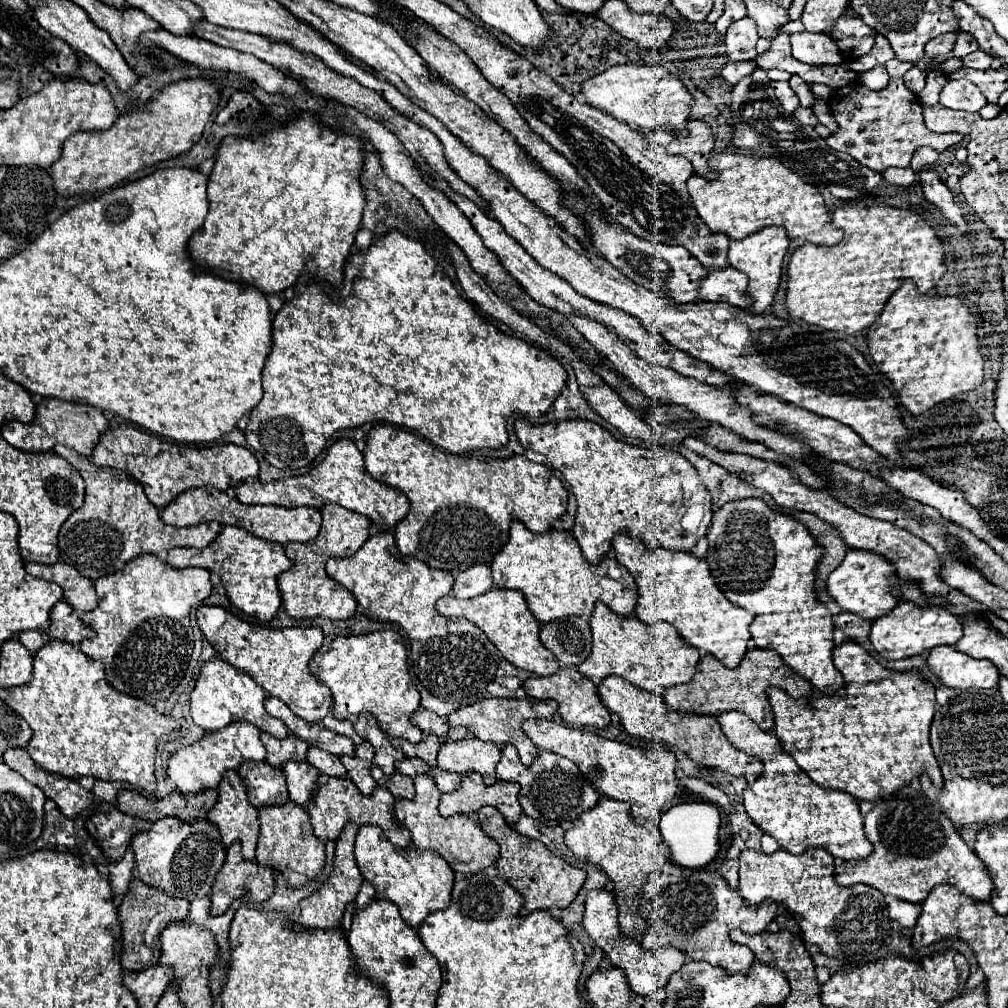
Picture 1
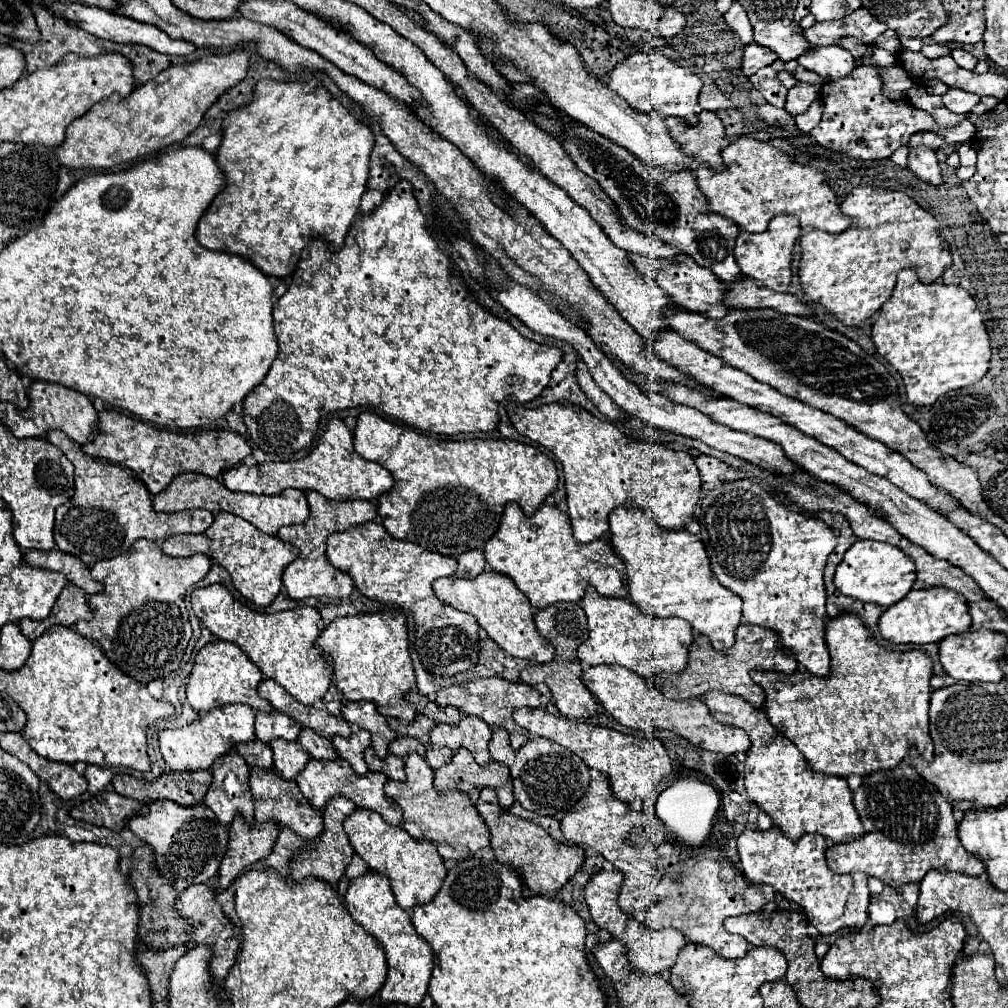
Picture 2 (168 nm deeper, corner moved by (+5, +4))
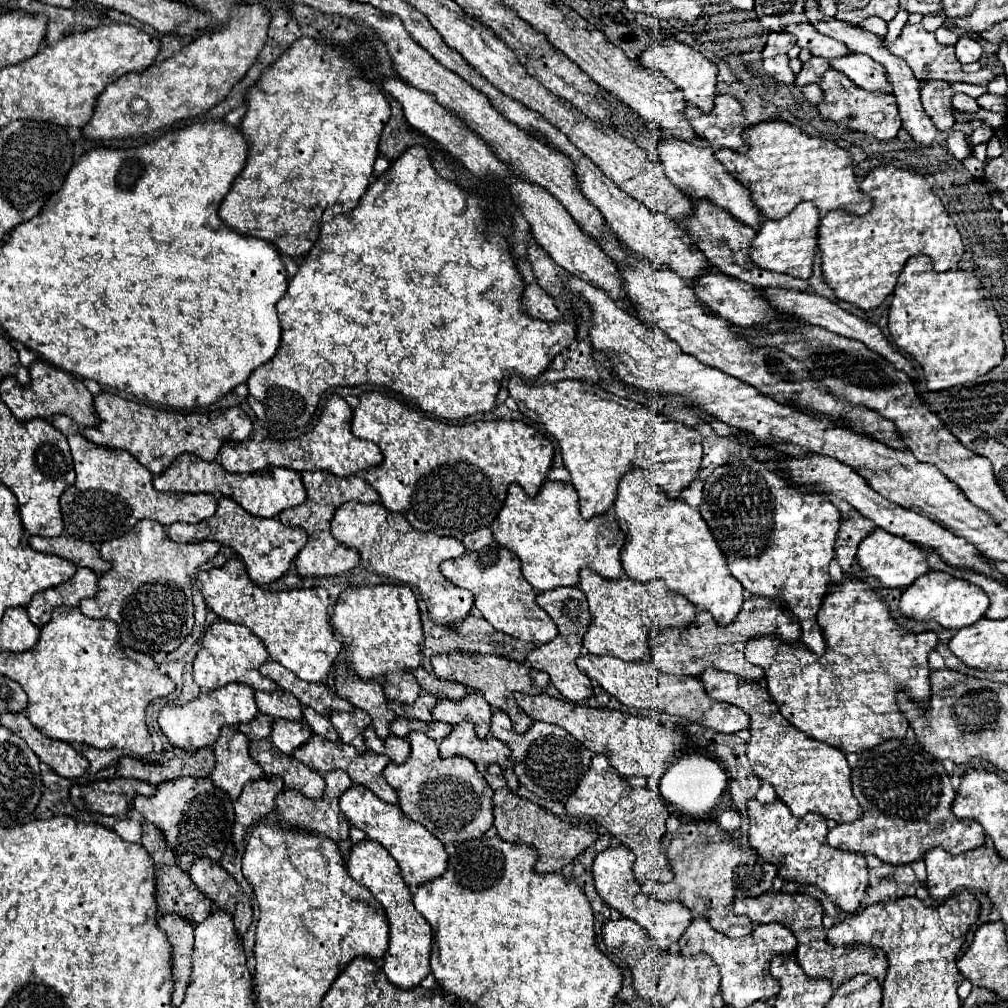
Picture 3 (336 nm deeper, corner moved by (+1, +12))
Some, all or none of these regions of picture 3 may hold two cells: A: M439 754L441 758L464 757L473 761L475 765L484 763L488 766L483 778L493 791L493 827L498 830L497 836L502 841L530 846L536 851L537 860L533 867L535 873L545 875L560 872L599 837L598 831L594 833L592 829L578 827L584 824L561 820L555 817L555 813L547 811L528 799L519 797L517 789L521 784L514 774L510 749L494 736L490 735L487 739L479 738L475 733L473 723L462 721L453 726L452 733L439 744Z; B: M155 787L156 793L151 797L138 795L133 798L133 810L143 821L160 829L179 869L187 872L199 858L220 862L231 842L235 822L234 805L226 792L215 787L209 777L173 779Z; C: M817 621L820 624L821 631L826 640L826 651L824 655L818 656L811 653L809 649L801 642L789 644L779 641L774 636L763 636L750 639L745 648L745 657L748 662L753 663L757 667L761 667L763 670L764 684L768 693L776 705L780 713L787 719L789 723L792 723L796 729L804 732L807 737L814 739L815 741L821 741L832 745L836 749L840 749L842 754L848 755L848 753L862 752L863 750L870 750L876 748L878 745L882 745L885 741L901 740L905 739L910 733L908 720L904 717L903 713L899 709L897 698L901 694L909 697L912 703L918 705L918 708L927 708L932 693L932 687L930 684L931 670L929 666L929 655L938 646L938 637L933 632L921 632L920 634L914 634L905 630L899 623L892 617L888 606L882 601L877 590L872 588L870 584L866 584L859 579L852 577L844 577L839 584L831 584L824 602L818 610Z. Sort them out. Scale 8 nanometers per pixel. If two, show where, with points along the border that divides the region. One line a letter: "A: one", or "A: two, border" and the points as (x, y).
A: two, border (488, 766), (496, 763), (501, 768), (507, 786), (516, 792)
B: one
C: one

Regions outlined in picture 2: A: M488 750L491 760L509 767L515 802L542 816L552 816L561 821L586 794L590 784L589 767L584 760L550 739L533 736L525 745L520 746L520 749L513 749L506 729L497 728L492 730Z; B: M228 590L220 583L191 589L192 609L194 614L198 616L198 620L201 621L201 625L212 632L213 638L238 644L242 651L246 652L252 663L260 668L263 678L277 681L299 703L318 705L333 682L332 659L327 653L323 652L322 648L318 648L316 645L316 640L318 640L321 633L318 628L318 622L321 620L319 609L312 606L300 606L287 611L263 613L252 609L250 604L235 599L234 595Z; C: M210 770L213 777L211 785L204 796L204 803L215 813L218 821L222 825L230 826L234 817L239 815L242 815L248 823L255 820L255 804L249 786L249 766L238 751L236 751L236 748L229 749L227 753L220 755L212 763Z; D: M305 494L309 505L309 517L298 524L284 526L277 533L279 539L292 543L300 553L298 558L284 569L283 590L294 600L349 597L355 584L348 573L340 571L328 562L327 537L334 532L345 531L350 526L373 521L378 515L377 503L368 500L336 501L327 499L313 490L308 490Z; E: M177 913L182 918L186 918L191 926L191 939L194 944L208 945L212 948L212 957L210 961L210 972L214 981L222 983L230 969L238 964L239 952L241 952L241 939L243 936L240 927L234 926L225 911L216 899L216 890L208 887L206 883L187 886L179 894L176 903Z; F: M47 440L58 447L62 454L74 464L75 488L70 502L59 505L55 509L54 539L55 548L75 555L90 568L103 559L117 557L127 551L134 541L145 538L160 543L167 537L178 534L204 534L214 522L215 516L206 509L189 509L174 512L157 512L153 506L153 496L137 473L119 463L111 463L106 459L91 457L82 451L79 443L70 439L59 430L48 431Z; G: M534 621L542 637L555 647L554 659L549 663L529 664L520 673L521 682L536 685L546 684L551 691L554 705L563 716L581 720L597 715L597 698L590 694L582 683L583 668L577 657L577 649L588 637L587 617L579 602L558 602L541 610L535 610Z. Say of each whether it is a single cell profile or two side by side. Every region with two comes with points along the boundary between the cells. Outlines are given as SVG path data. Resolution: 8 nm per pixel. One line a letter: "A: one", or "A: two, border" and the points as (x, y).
A: one
B: one
C: one
D: one
E: one
F: one
G: one

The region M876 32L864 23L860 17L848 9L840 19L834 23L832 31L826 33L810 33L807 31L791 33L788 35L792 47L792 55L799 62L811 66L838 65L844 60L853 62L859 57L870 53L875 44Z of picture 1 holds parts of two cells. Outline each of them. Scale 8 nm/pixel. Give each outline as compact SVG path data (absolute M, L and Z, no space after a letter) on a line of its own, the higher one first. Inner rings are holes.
M848 9L840 19L834 23L832 31L828 32L831 39L839 48L844 60L853 62L859 57L870 53L875 44L876 32L864 23L860 17Z
M795 32L788 35L788 38L792 55L799 62L811 66L832 66L844 61L835 40L826 33Z

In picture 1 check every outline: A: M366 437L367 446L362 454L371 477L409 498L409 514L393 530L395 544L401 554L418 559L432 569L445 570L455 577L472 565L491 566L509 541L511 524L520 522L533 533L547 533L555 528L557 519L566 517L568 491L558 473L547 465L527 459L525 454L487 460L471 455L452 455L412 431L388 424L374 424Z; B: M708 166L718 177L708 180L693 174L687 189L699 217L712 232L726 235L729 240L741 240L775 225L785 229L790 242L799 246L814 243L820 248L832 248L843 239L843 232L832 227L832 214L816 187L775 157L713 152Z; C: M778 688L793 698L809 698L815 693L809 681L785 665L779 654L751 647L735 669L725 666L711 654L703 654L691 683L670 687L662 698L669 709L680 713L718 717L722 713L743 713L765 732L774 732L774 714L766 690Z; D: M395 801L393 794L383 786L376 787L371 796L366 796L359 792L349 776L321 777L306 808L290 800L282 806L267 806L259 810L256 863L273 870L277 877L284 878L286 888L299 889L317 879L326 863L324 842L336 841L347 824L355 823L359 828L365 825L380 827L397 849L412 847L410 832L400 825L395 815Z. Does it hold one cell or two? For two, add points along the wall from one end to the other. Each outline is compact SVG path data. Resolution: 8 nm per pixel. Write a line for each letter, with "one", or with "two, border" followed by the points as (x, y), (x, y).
A: one
B: one
C: one
D: two, border (306, 808), (305, 810), (308, 813), (313, 833), (323, 842)

